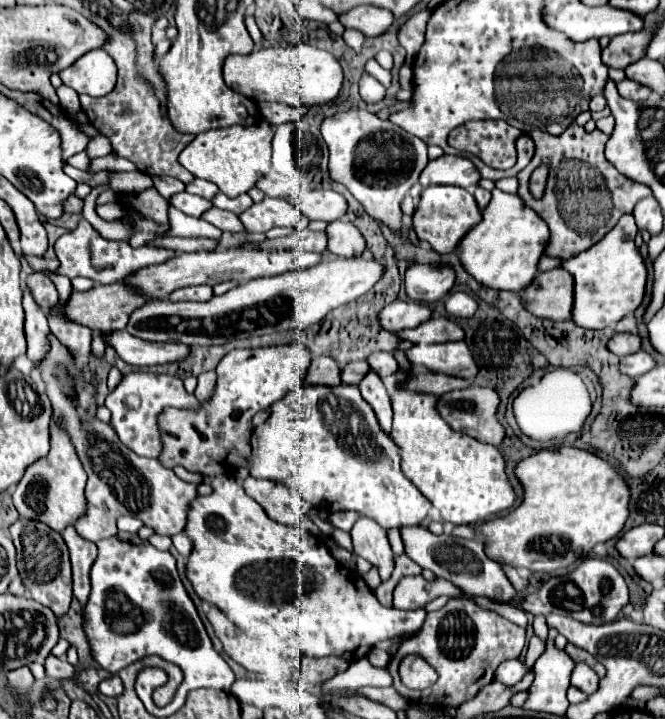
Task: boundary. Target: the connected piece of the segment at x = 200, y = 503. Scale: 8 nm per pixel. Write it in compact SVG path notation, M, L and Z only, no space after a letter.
M203 476L203 482L210 484L213 494L197 496L187 510L185 534L193 542L193 550L187 562L187 578L193 584L197 596L213 606L219 606L251 638L269 638L269 626L279 626L279 620L287 620L293 626L293 634L299 642L299 650L311 658L339 656L359 660L369 650L395 634L415 634L425 620L425 610L397 610L383 606L369 586L357 578L351 570L339 566L331 556L325 542L307 530L295 526L283 526L267 518L263 508L245 494L243 486L233 476Z

